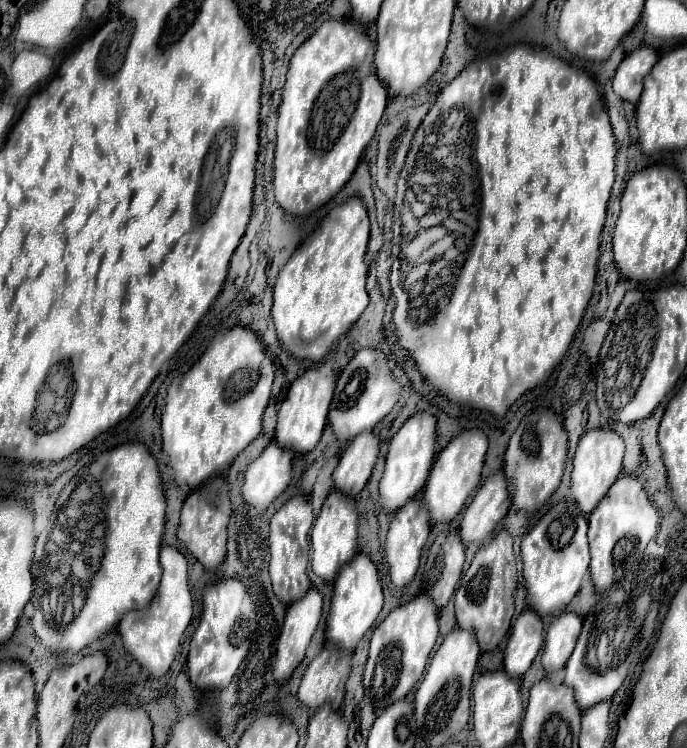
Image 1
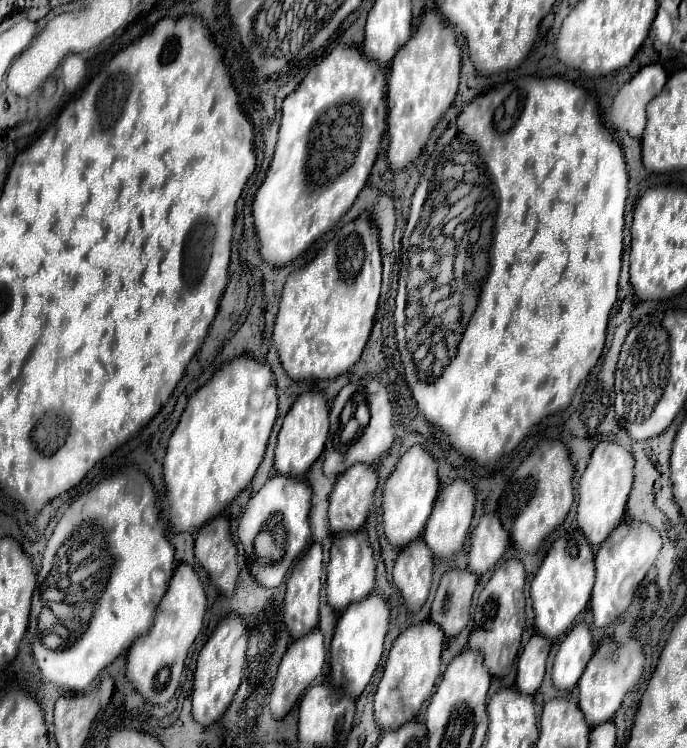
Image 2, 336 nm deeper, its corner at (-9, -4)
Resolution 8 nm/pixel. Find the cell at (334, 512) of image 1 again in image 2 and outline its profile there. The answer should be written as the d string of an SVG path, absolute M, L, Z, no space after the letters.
M365 531L355 533L343 533L335 535L335 541L331 545L331 559L327 565L327 603L335 611L345 611L351 603L357 603L359 599L365 599L375 587L375 559L373 549L367 543Z

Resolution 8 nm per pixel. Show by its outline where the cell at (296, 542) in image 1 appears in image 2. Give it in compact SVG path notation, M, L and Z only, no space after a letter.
M319 543L309 547L309 551L297 561L293 567L289 579L287 579L287 591L285 591L285 603L283 603L283 621L287 625L287 631L293 639L299 639L307 635L307 631L313 631L317 627L319 619L319 597L321 597L321 571L323 571L323 549Z

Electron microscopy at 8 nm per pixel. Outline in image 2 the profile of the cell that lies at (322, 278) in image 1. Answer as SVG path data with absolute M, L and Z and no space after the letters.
M361 215L345 223L325 249L303 269L293 271L283 287L281 305L273 329L273 345L279 351L283 369L291 379L335 379L349 371L361 357L363 347L373 329L377 301L381 293L381 255L379 255L379 229L369 215Z

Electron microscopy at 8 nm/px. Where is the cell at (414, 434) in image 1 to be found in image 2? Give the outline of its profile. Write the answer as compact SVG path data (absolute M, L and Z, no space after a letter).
M411 447L397 463L395 471L387 479L383 487L383 527L385 537L393 547L405 547L411 539L419 539L423 527L433 511L433 503L437 499L439 479L437 479L437 463L435 459L421 447Z

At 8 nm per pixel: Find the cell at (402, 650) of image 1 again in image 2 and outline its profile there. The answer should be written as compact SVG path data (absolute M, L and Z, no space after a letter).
M429 621L405 629L393 641L389 659L383 669L383 677L375 693L375 723L383 731L391 731L403 723L413 721L425 699L431 695L433 685L439 677L443 641L445 641L443 631L439 631L439 627L435 627Z

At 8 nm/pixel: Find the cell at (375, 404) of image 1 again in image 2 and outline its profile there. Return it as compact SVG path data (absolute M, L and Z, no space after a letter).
M365 379L365 393L371 411L371 421L363 429L359 441L355 441L349 451L343 455L339 473L349 469L355 463L373 465L381 459L381 455L393 445L395 429L393 429L393 407L389 403L389 395L385 387L377 379Z

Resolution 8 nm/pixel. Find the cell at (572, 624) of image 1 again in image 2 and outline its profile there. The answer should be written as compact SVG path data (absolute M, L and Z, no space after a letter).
M585 623L575 625L559 645L559 651L553 661L553 685L561 691L571 691L579 675L583 675L583 667L589 663L593 655L593 641L589 627Z

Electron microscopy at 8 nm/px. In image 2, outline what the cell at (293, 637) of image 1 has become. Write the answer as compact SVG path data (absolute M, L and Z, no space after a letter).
M319 629L311 631L303 639L297 639L287 653L281 659L281 665L277 669L277 677L273 681L273 691L271 691L271 713L275 719L283 719L291 707L299 701L299 697L307 691L307 687L315 681L315 677L321 673L325 661L325 647L323 647L323 633Z

